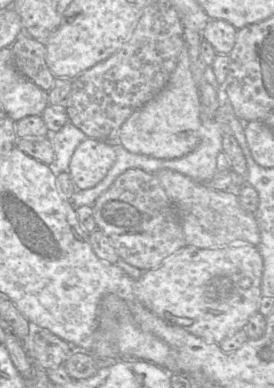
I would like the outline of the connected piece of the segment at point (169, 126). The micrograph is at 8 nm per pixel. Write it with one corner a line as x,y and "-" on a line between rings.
185,44
165,87
127,118
119,129
117,141
133,154
165,160
183,157
201,141
201,109
199,87
192,77
188,47

